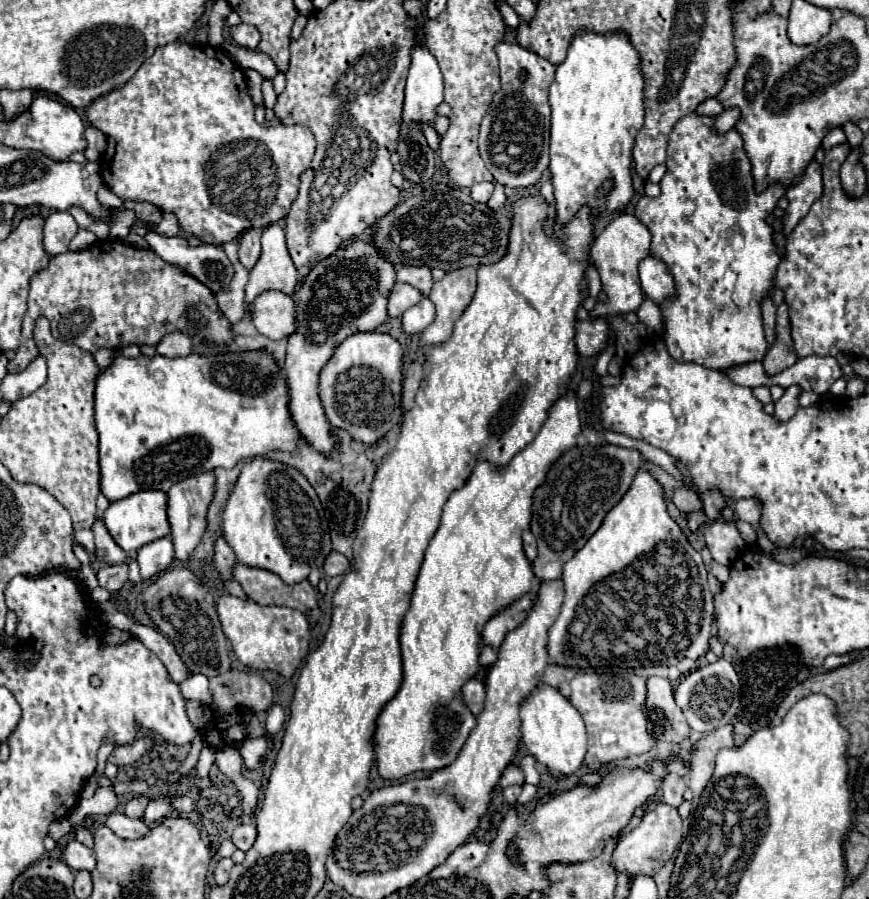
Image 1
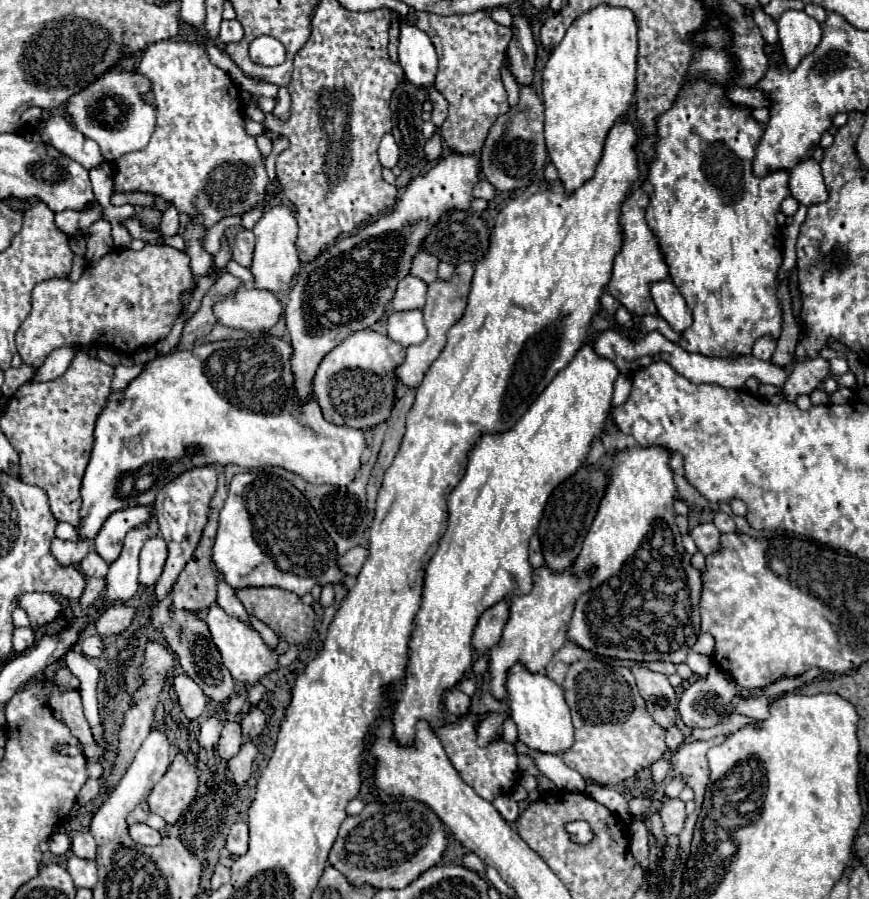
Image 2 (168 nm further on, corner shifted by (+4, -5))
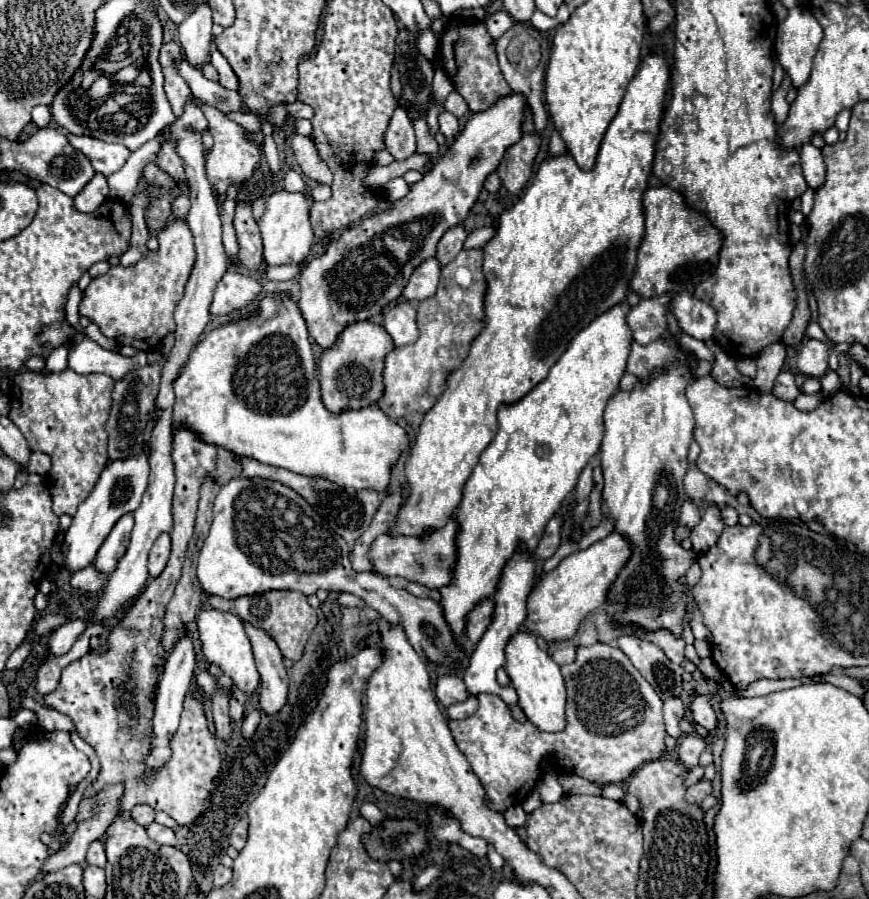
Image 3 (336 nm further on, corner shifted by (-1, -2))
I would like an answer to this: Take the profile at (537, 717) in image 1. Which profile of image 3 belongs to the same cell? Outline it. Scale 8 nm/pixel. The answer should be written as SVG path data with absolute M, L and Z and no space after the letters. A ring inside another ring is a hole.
M517 631L505 647L505 671L511 677L513 687L519 695L519 707L525 717L537 725L537 729L555 733L565 727L565 683L559 665L553 657L539 647L537 635L531 631Z

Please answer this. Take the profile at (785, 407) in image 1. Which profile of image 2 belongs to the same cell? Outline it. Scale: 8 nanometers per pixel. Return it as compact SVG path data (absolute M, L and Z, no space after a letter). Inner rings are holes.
M808 358L804 362L798 362L792 372L790 378L786 380L782 394L786 402L796 402L800 396L810 394L814 388L818 388L818 384L830 376L830 362L824 358Z

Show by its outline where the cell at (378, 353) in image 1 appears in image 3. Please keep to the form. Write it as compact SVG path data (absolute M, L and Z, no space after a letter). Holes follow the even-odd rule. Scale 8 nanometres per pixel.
M361 321L345 327L335 345L325 349L319 361L319 381L325 407L333 413L341 413L345 409L375 405L375 401L383 395L383 359L389 351L393 351L393 347L395 345L389 339L389 333L381 325Z

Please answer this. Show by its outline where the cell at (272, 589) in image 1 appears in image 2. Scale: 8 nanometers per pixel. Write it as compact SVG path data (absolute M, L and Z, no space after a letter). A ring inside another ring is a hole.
M238 588L236 596L242 600L248 614L252 614L260 622L268 624L276 634L286 638L290 644L294 644L294 642L306 644L310 640L312 626L314 626L314 614L310 612L308 606L302 604L298 594L282 590L282 588Z

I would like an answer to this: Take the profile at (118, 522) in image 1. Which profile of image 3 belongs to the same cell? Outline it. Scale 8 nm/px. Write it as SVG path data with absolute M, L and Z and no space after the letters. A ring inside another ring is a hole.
M127 513L123 515L115 527L111 529L111 533L107 535L107 539L103 541L103 545L97 551L95 557L95 569L109 575L113 573L113 567L117 567L117 561L125 555L127 545L129 545L129 537L131 537L131 529L133 529L133 515Z

